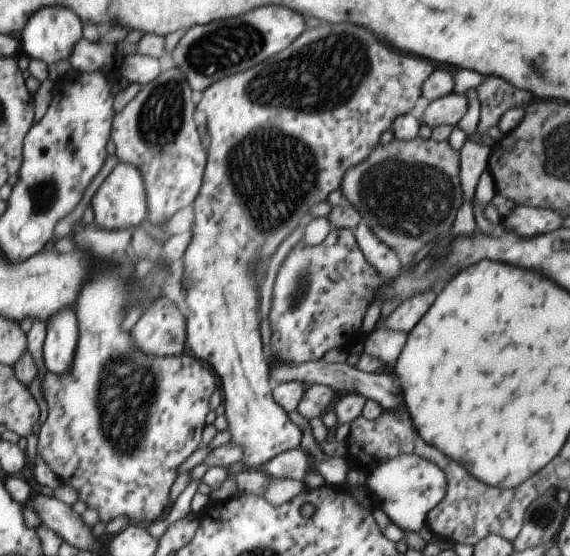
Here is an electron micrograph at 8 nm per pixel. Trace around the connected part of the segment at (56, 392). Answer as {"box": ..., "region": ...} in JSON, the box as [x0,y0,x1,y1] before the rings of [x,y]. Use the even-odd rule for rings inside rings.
{"box":[33,222,215,525],"region":[[[80,222],[73,224],[73,241],[79,243],[79,245],[85,245],[91,255],[95,255],[95,259],[103,261],[103,265],[109,263],[107,269],[99,269],[95,279],[91,283],[87,283],[87,287],[83,287],[83,295],[79,295],[79,303],[75,305],[75,315],[79,315],[79,337],[77,345],[77,353],[74,354],[73,365],[69,373],[63,373],[63,375],[55,375],[51,371],[45,371],[41,379],[41,394],[43,395],[43,400],[47,407],[47,415],[45,415],[44,423],[39,427],[36,439],[33,439],[33,444],[35,446],[35,453],[39,455],[43,461],[49,467],[49,471],[53,475],[57,475],[59,483],[67,487],[75,489],[77,493],[77,501],[85,503],[87,509],[93,509],[97,511],[97,517],[99,517],[99,522],[107,523],[111,519],[118,516],[125,516],[127,518],[128,524],[140,523],[143,525],[143,521],[157,521],[157,517],[163,513],[165,505],[167,505],[167,493],[169,493],[169,487],[171,483],[175,481],[175,469],[177,465],[187,457],[191,455],[199,443],[201,443],[201,429],[203,429],[203,419],[207,415],[207,409],[209,409],[209,397],[211,393],[215,391],[215,379],[213,375],[199,363],[195,361],[193,357],[189,355],[177,355],[177,357],[155,357],[155,355],[144,355],[143,351],[139,351],[139,347],[135,347],[135,343],[132,339],[129,339],[131,335],[127,335],[125,331],[121,331],[119,323],[125,315],[123,307],[125,307],[125,295],[127,295],[127,281],[125,277],[133,271],[133,261],[135,261],[135,255],[133,251],[129,253],[127,251],[127,245],[130,245],[130,239],[132,231],[116,231],[109,233],[109,231],[103,231],[99,229],[97,225],[89,227],[92,223],[89,223],[83,227]]]}

